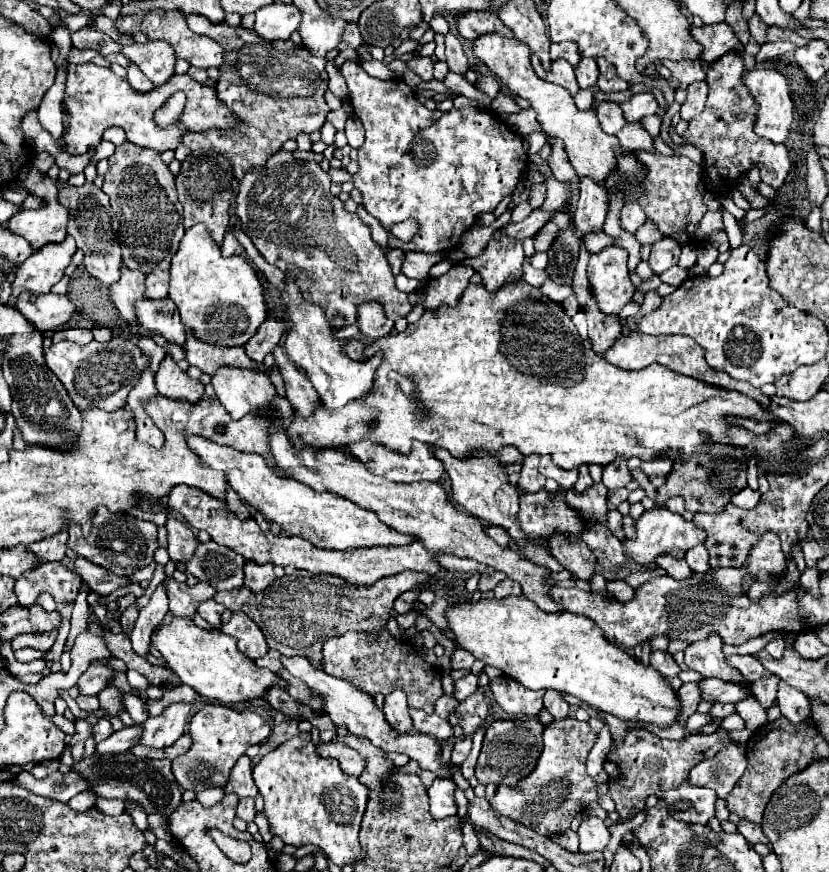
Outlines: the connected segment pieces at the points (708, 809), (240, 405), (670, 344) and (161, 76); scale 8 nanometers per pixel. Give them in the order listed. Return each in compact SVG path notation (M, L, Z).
M687 780L679 788L659 794L659 798L663 798L675 820L687 824L707 824L707 820L715 816L717 794L711 788L691 786Z
M221 366L213 374L211 384L215 388L215 394L217 394L219 402L225 406L225 410L231 414L233 420L241 420L251 410L261 410L261 408L275 408L283 418L289 418L291 416L289 412L293 412L293 406L289 404L289 400L277 396L275 386L271 384L271 380L265 372L259 372L259 370L253 370L253 368Z
M629 334L629 336L621 336L607 352L605 352L605 360L621 370L641 370L653 362L673 370L673 372L679 372L679 374L685 374L685 376L691 376L691 378L697 378L701 382L707 382L707 384L713 384L713 386L719 386L723 390L737 390L749 398L753 398L755 402L759 402L763 408L769 408L769 396L765 396L761 390L753 388L751 384L745 384L745 382L737 382L733 380L731 376L727 376L725 372L717 372L713 368L707 366L705 358L703 358L703 348L697 346L693 340L685 338L685 336L677 336L677 334L669 334L669 336L647 336L647 334Z
M163 40L147 42L147 44L133 44L123 46L121 54L125 54L133 64L139 66L139 70L155 84L161 86L169 76L175 74L175 52L169 44Z

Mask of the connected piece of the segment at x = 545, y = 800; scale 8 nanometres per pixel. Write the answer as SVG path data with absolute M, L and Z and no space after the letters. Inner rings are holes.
M573 720L571 726L567 726L567 722L553 722L543 732L545 748L537 768L525 780L521 780L517 788L499 786L491 800L491 806L503 816L525 824L527 828L533 828L541 836L561 834L569 830L575 814L583 812L591 802L597 800L595 782L585 770L585 760L595 744L595 738L597 736L589 730L587 722L579 724L577 720Z

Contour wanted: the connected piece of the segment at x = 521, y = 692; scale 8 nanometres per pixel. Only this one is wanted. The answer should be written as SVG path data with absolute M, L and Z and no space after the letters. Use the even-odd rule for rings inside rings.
M499 676L489 682L493 698L511 716L537 716L543 708L545 690L527 690L509 676Z

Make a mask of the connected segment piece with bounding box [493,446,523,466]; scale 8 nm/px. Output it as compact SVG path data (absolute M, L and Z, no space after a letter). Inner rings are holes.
M507 446L507 448L499 450L499 452L493 452L493 456L497 456L503 466L507 466L507 464L511 464L511 462L515 462L515 460L523 460L523 456L521 456L521 454L517 452L517 448L513 448L513 446Z

